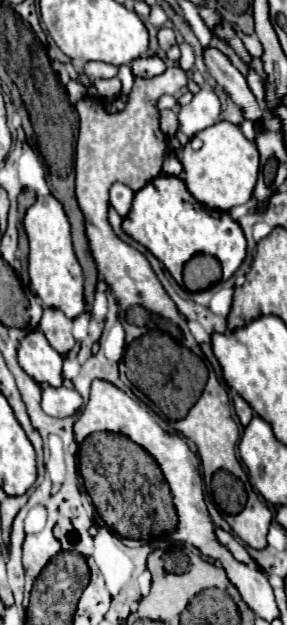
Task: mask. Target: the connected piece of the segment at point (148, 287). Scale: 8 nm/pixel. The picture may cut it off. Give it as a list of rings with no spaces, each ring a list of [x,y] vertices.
[[[168,66],[164,74],[154,78],[136,78],[132,92],[128,94],[128,104],[118,114],[104,112],[104,104],[94,98],[86,98],[76,104],[80,118],[80,132],[76,142],[76,198],[86,218],[86,234],[90,242],[92,256],[98,264],[98,272],[112,286],[112,292],[122,310],[141,305],[155,316],[166,318],[178,324],[184,332],[182,344],[190,350],[194,337],[190,334],[187,320],[184,320],[171,298],[166,296],[150,262],[132,246],[124,244],[108,224],[108,190],[114,182],[122,182],[136,192],[136,184],[152,182],[160,168],[164,154],[168,150],[168,140],[160,130],[160,114],[156,100],[162,94],[174,96],[186,86],[188,78],[180,66]]]

